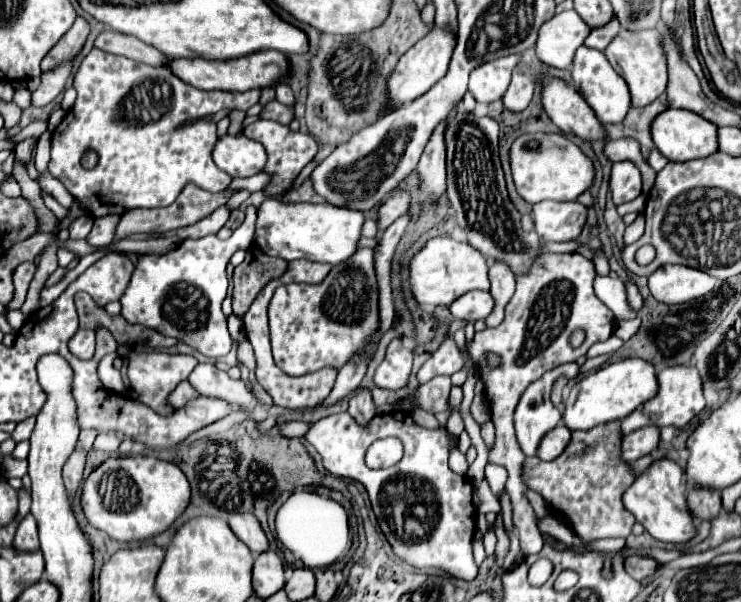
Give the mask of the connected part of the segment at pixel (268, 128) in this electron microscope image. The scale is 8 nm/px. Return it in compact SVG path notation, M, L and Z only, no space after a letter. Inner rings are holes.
M257 120L253 124L249 124L245 128L245 136L251 140L259 140L265 150L267 150L267 166L265 172L273 174L271 184L267 186L267 192L271 196L279 194L281 190L289 190L293 180L297 178L297 174L313 160L313 156L317 154L317 142L315 138L311 138L311 134L301 134L301 132L291 132L289 126L283 126L279 122L273 120Z

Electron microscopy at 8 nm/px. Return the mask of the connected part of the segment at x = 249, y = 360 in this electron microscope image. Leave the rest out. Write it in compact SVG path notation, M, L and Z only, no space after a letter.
M241 342L239 344L239 348L237 348L237 358L251 370L251 372L255 372L255 354L253 354L253 350L251 350L251 344L249 342Z

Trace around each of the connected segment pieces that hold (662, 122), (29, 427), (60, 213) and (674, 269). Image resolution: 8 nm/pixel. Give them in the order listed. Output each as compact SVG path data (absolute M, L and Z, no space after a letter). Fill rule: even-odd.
M665 110L661 112L651 126L653 142L657 150L673 162L687 162L687 160L697 160L697 158L707 158L715 152L719 152L719 142L717 142L717 126L703 116L691 112L691 110Z
M27 418L27 420L23 420L23 422L19 422L19 424L17 424L17 428L13 430L11 438L13 438L15 442L29 440L29 438L31 438L31 434L33 434L33 428L35 428L35 418Z
M42 191L42 198L45 205L59 218L64 219L68 215L68 210L61 206L51 195Z
M661 266L649 276L649 290L655 300L665 304L681 304L709 294L717 280L703 270L687 266Z

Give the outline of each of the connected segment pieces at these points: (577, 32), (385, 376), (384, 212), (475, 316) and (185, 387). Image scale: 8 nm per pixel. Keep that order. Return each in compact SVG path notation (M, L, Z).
M575 10L555 14L539 28L537 58L553 68L569 68L575 50L585 42L591 28Z
M401 338L391 340L387 346L385 360L378 366L374 375L374 382L380 388L397 390L403 388L409 380L413 364L413 352L401 342Z
M395 190L395 194L389 196L379 208L379 232L385 230L393 220L403 216L407 212L407 206L409 206L409 194Z
M467 292L463 294L463 298L457 298L449 310L455 318L467 320L467 322L475 322L475 320L483 320L493 312L495 300L489 292Z
M183 380L183 382L177 386L177 390L171 394L169 402L171 402L171 406L181 408L181 406L185 406L189 400L195 400L195 398L199 398L199 396L201 396L201 394L199 394L191 384L187 384L187 380Z

